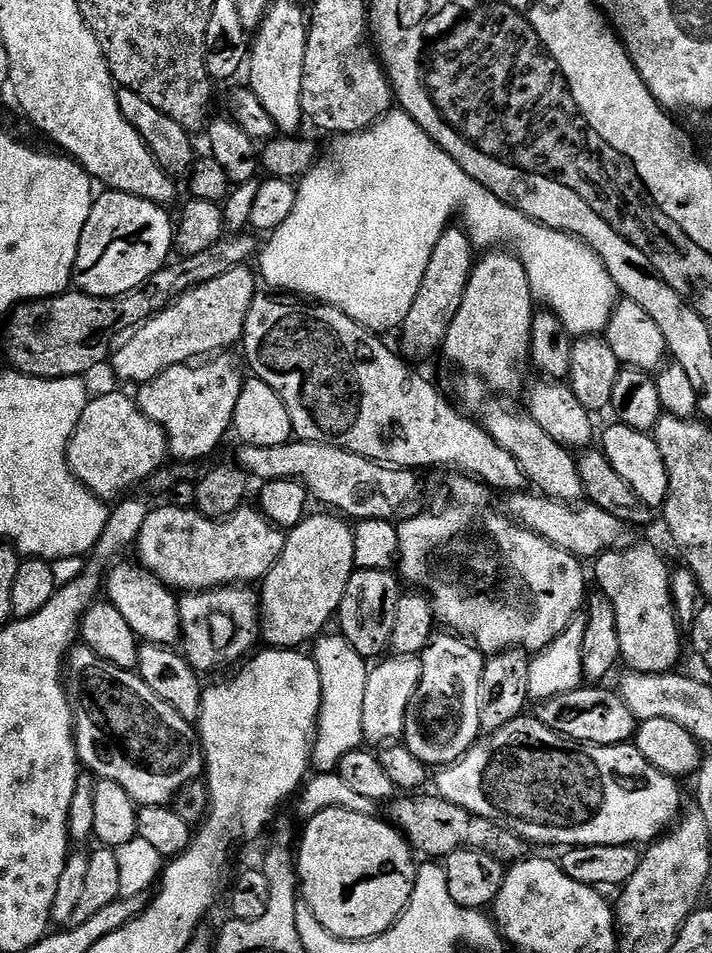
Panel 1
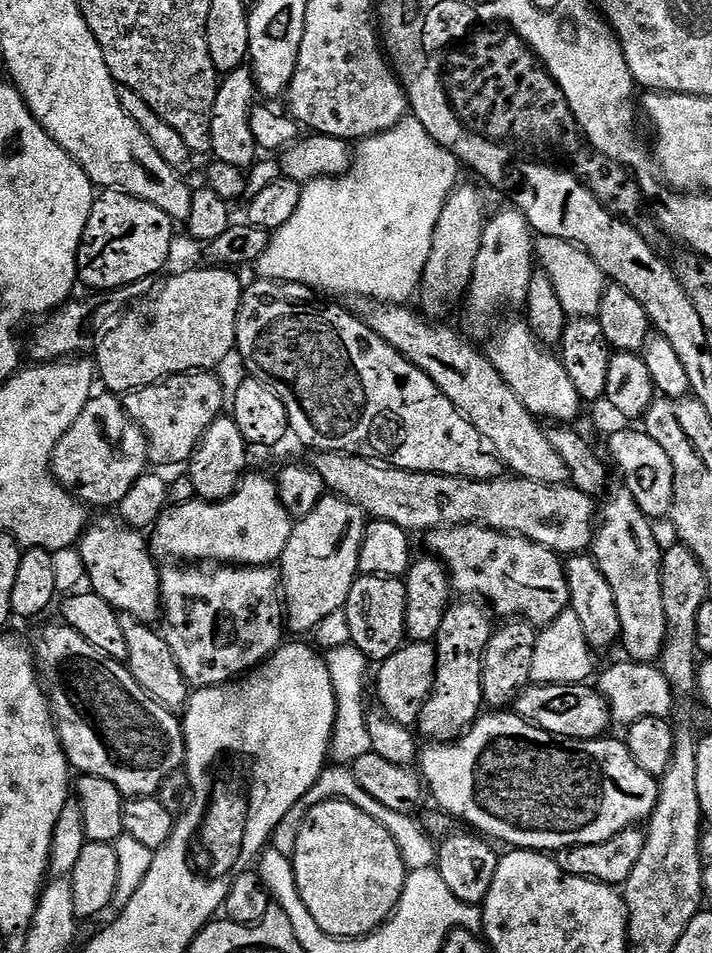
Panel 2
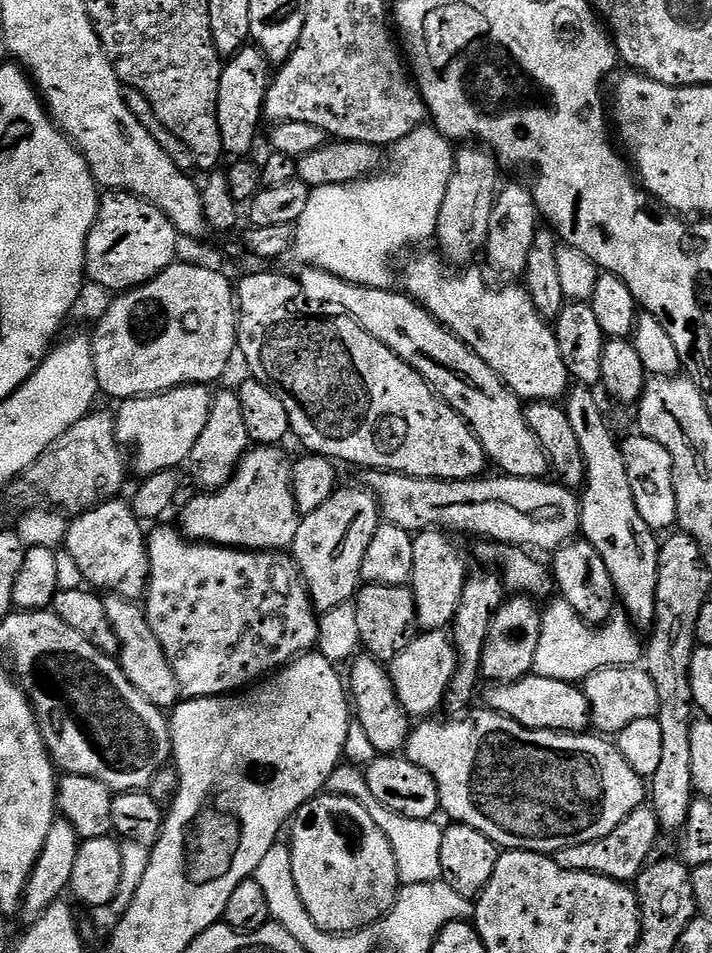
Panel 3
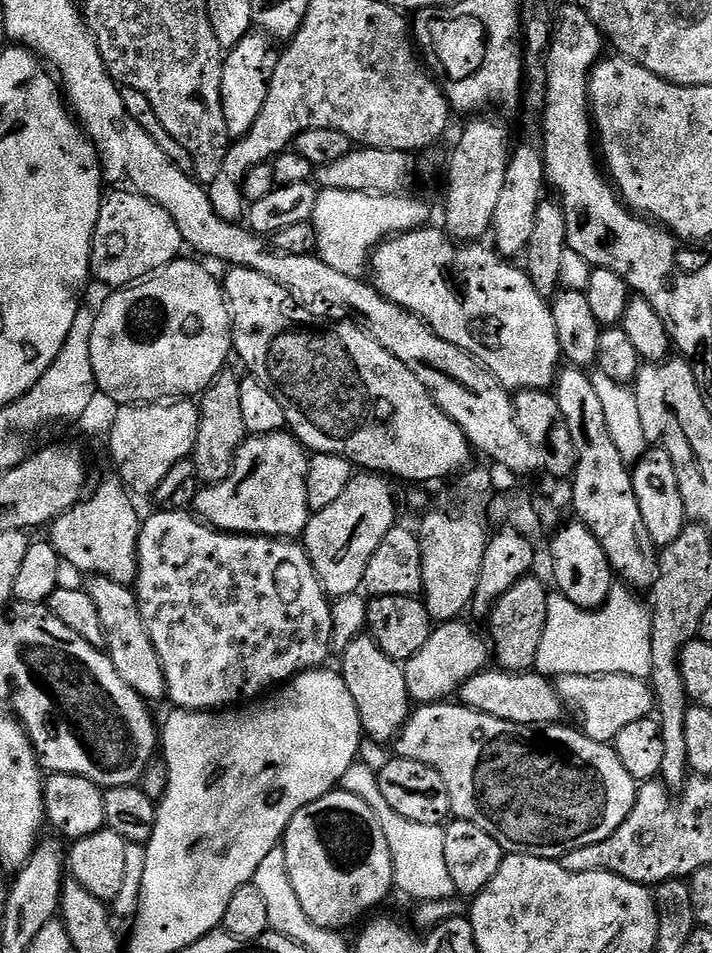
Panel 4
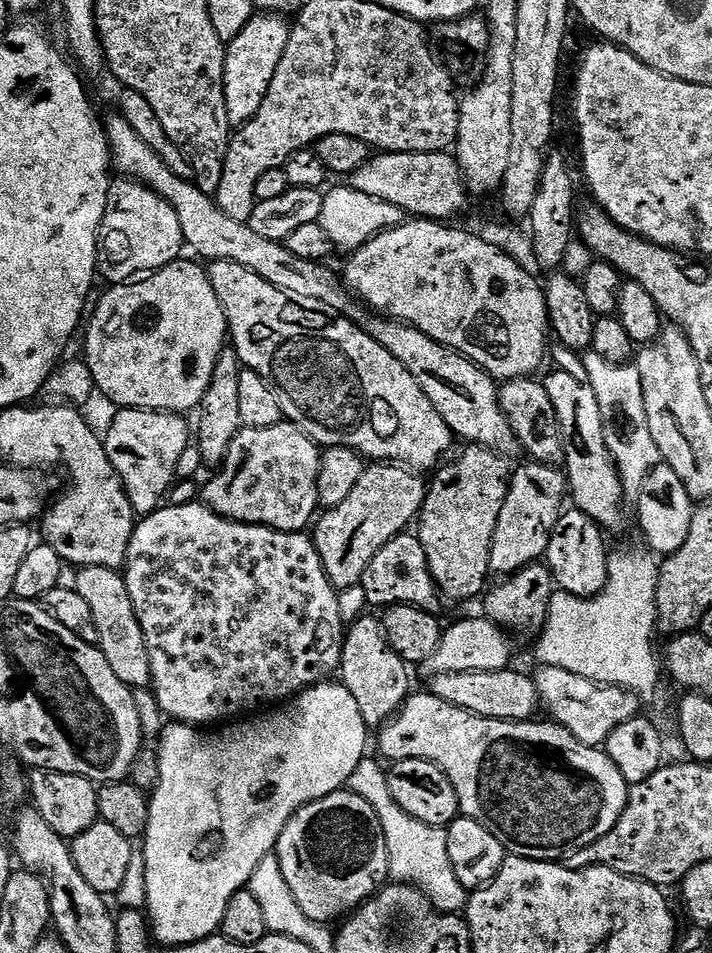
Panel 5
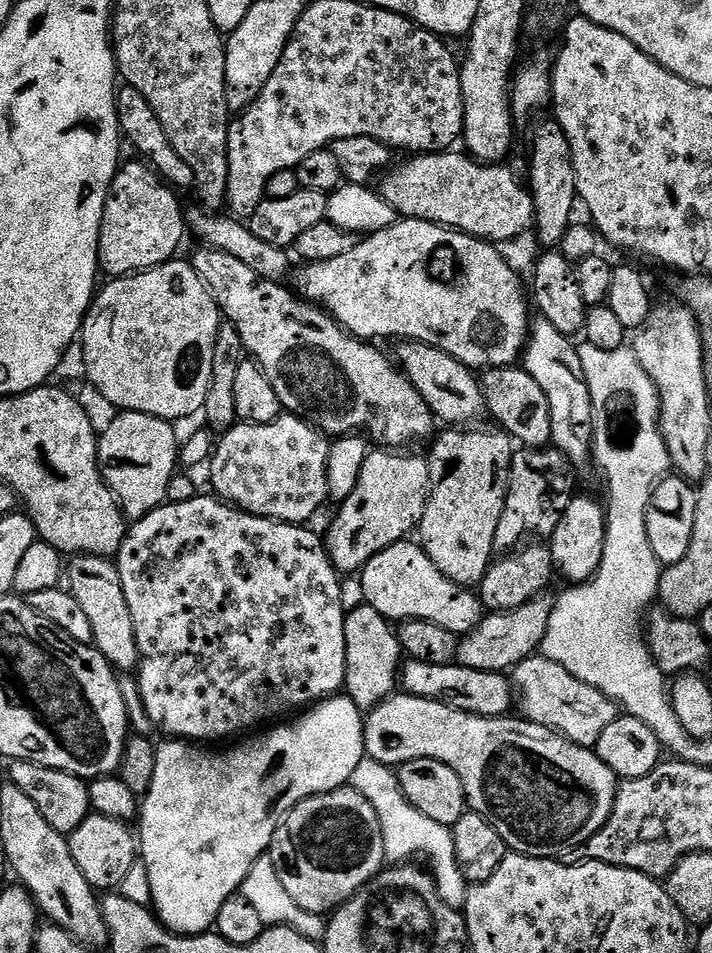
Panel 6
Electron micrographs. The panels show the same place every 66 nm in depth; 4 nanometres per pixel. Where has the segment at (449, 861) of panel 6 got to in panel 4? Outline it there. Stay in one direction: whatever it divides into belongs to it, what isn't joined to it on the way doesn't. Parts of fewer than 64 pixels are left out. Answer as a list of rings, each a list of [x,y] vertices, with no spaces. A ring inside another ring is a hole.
[[[363,762],[352,764],[350,770],[342,774],[339,787],[354,794],[354,798],[362,798],[362,802],[366,802],[370,810],[374,810],[374,818],[378,818],[378,826],[382,826],[382,834],[386,834],[386,842],[390,846],[395,891],[412,900],[428,900],[416,912],[416,920],[421,924],[419,927],[431,930],[444,920],[453,919],[457,912],[448,899],[455,897],[457,891],[454,882],[450,882],[450,870],[446,870],[444,828],[439,824],[426,826],[422,822],[410,822],[410,818],[402,818],[402,814],[390,810],[386,798],[382,798],[377,773]]]

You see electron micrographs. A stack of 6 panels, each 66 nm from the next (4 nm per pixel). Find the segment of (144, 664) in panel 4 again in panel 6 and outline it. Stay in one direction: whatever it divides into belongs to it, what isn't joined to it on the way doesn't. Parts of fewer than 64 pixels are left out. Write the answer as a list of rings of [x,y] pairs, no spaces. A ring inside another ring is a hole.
[[[73,555],[66,564],[66,587],[82,606],[90,626],[94,630],[91,645],[106,658],[117,673],[132,674],[140,663],[138,640],[134,634],[134,618],[130,618],[130,606],[126,606],[126,593],[122,590],[115,559],[106,556]]]

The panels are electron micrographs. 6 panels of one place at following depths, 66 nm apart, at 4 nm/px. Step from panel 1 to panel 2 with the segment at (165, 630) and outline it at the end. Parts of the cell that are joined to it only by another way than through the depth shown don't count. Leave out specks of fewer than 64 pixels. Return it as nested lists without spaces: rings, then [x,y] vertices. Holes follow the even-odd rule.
[[[104,514],[101,516],[104,516],[101,520],[93,519],[85,528],[78,545],[80,560],[84,563],[85,570],[88,571],[89,582],[92,583],[89,584],[91,591],[98,593],[102,598],[106,598],[106,602],[110,602],[110,606],[114,606],[117,612],[132,616],[143,624],[155,625],[162,616],[160,568],[157,557],[154,555],[143,531],[131,528],[129,524],[125,524],[115,515]]]

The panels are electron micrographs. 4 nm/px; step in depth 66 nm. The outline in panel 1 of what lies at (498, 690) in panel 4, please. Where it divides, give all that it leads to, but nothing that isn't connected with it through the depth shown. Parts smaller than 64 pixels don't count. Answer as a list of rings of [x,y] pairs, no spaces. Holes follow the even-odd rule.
[[[581,686],[573,692],[558,694],[535,705],[535,719],[544,723],[559,736],[578,740],[581,744],[627,744],[636,735],[637,721],[634,714],[622,702],[619,691],[612,692],[608,686]]]

